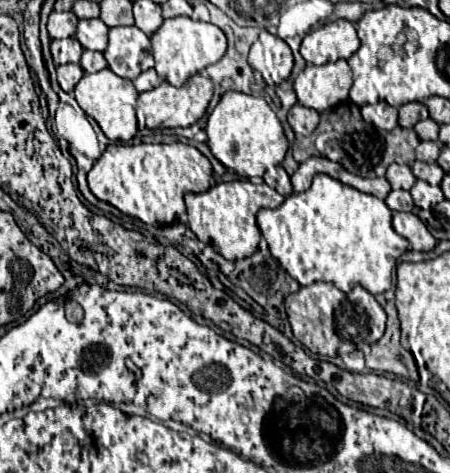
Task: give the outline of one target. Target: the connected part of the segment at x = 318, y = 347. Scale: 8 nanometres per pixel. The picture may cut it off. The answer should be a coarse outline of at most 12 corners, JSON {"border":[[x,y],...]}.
{"border":[[361,285],[285,299],[295,339],[319,359],[373,345],[385,311]]}

